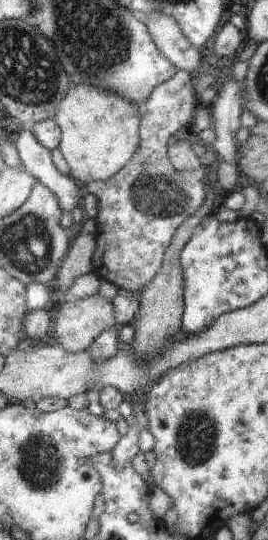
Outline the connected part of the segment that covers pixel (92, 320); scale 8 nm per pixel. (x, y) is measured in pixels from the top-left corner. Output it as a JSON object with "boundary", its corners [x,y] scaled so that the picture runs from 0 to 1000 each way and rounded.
{"boundary":[[[354,544],[313,554],[261,550],[250,561],[216,563],[209,578],[209,624],[201,633],[220,635],[265,654],[310,654],[407,609],[444,604],[440,581],[418,554]]]}

